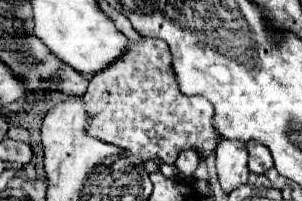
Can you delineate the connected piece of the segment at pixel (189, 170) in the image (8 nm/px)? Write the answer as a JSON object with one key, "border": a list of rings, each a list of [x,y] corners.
{"border":[[[183,150],[183,152],[179,154],[175,166],[179,168],[179,172],[181,172],[183,176],[191,178],[193,172],[197,170],[197,166],[199,166],[199,160],[201,160],[201,158],[199,158],[199,154],[197,154],[195,150]]]}

